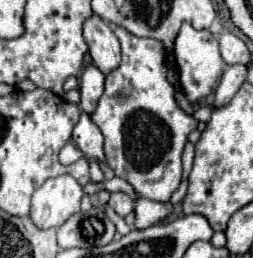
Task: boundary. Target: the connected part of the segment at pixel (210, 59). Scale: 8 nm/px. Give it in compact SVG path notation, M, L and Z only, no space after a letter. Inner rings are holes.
M184 23L184 27L180 29L180 33L176 37L174 61L178 65L178 79L184 89L184 95L192 105L198 105L202 99L206 99L210 95L210 91L214 89L214 85L218 83L218 79L224 71L224 61L220 59L218 41L214 39L214 35L206 29L198 31L198 29L190 27L188 23Z

